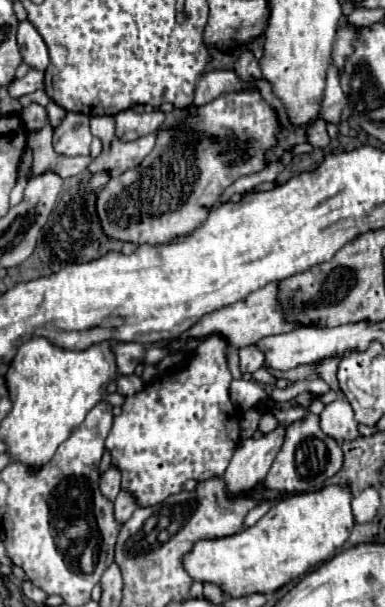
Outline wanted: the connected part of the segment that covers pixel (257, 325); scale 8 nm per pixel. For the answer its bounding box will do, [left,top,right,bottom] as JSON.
[169,282,303,350]

